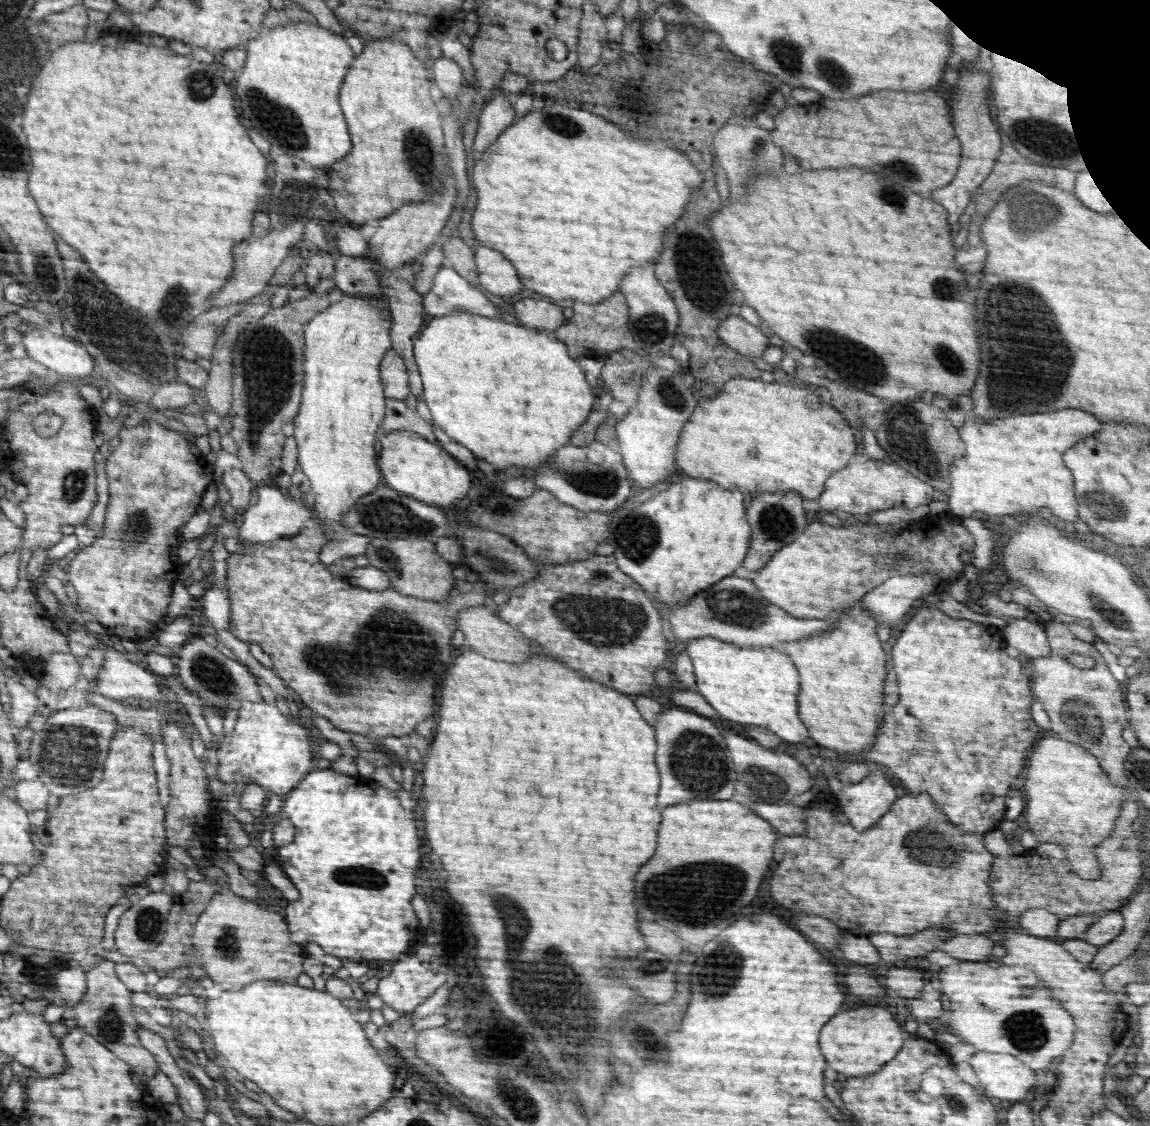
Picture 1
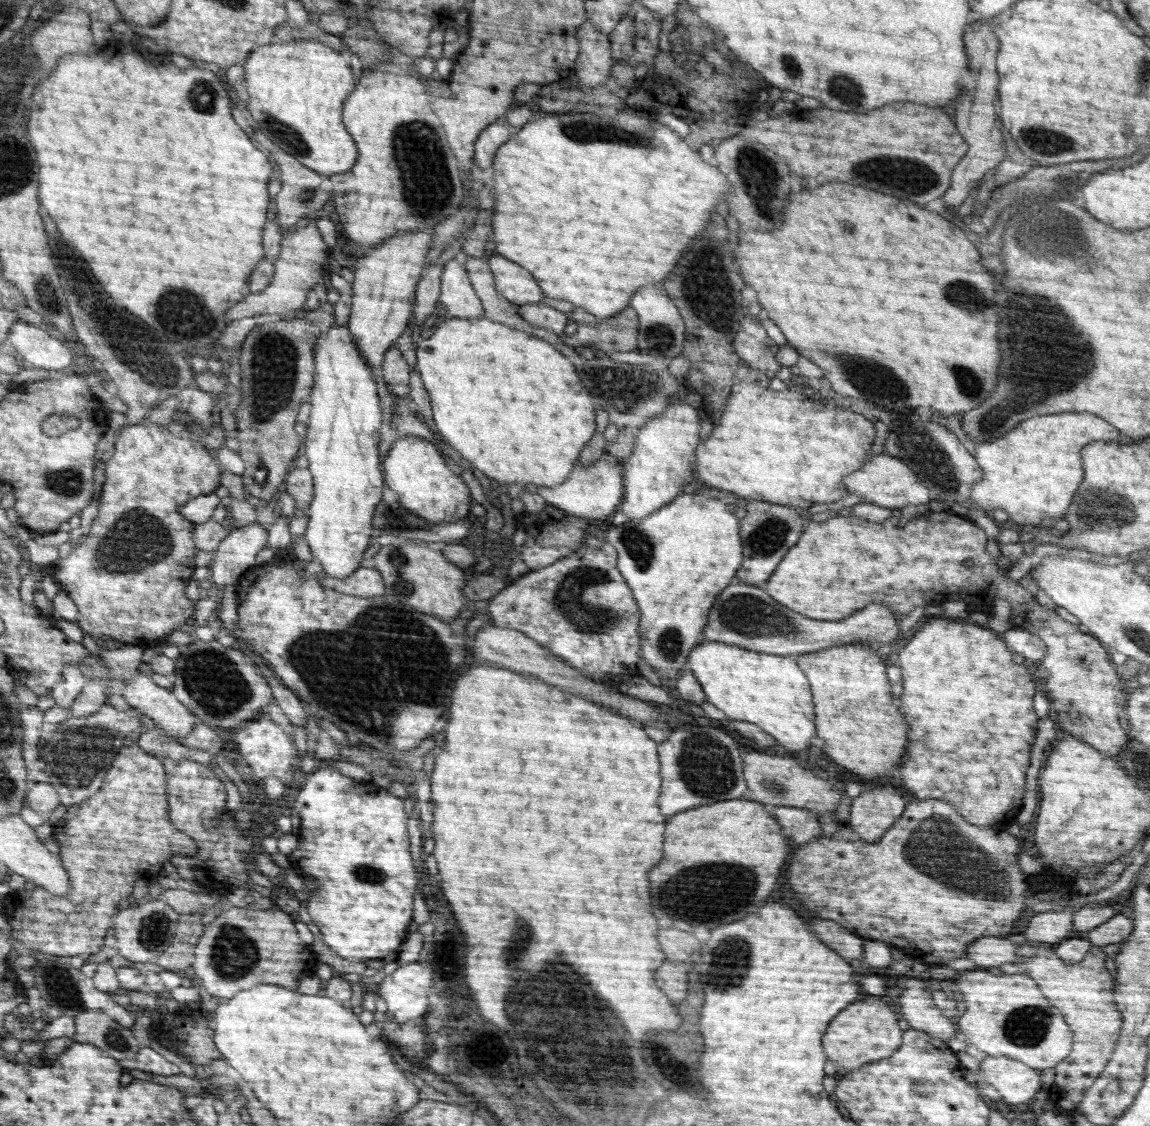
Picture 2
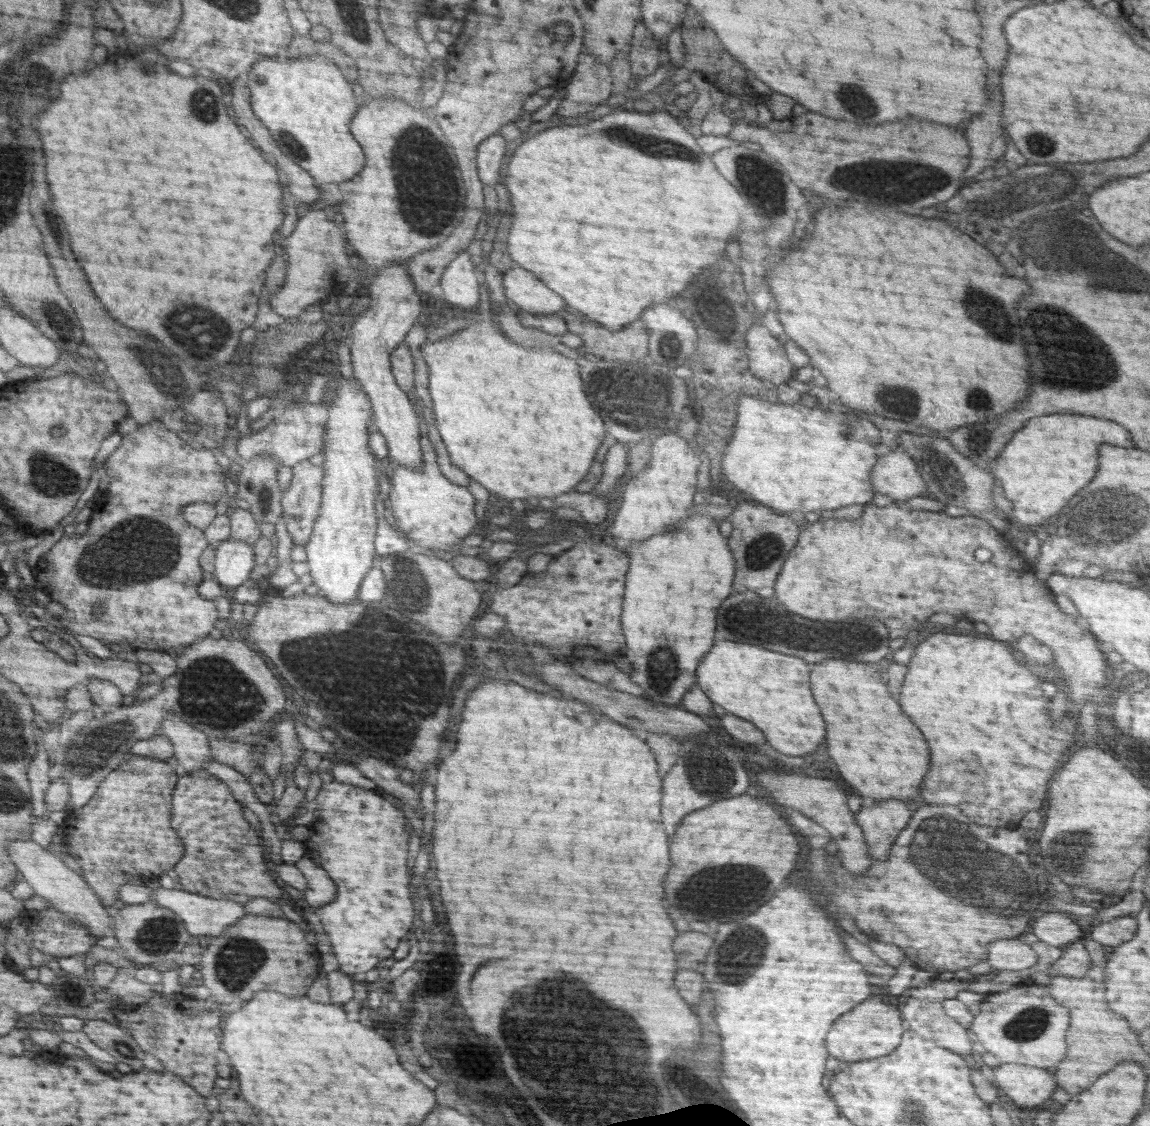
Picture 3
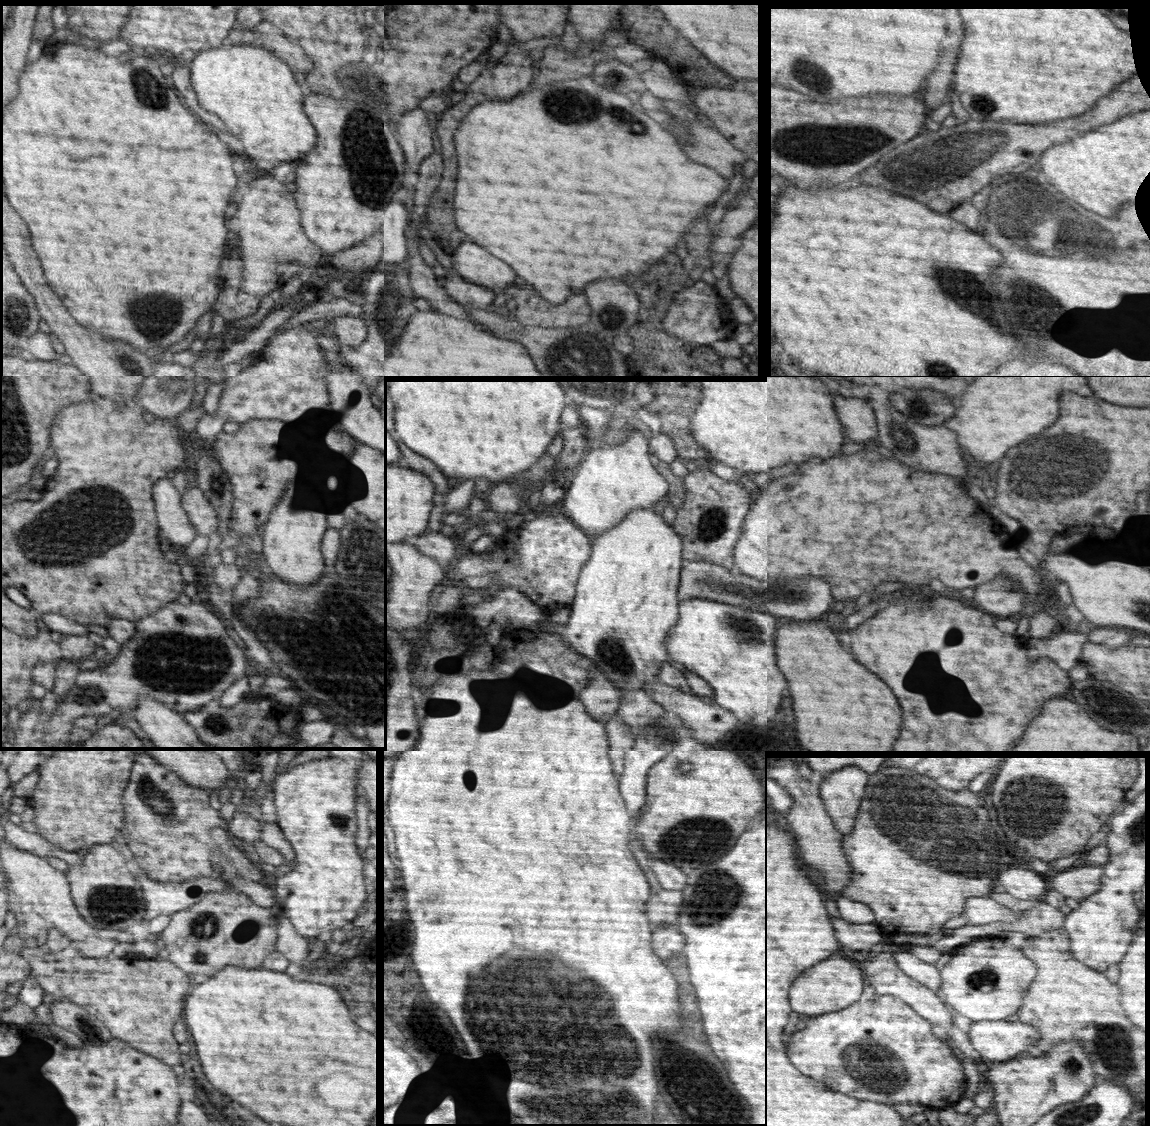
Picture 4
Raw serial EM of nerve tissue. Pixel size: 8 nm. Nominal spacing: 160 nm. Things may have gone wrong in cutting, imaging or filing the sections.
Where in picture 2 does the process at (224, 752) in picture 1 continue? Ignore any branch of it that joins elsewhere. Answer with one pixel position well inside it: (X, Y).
(270, 752)

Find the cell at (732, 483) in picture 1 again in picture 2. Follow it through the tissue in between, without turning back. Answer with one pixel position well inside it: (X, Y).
(772, 447)

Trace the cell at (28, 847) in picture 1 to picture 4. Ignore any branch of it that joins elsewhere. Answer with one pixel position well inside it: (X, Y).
(48, 890)

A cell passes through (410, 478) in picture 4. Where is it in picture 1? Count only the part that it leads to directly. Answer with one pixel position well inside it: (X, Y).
(411, 464)

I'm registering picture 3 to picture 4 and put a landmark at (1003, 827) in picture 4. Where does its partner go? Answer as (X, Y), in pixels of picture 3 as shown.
(1049, 875)

